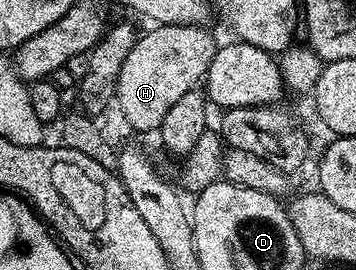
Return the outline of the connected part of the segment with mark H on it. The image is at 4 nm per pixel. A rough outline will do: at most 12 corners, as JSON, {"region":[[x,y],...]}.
{"region":[[202,25],[136,39],[115,104],[158,131],[200,85],[219,44]]}

